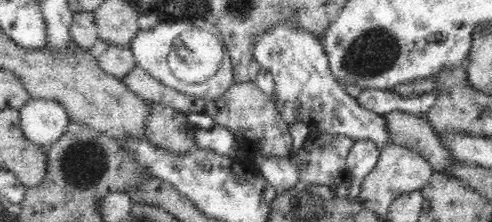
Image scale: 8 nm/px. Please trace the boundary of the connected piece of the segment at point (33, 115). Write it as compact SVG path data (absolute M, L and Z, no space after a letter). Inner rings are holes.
M30 98L20 109L20 127L28 142L45 150L61 139L70 123L61 103Z

